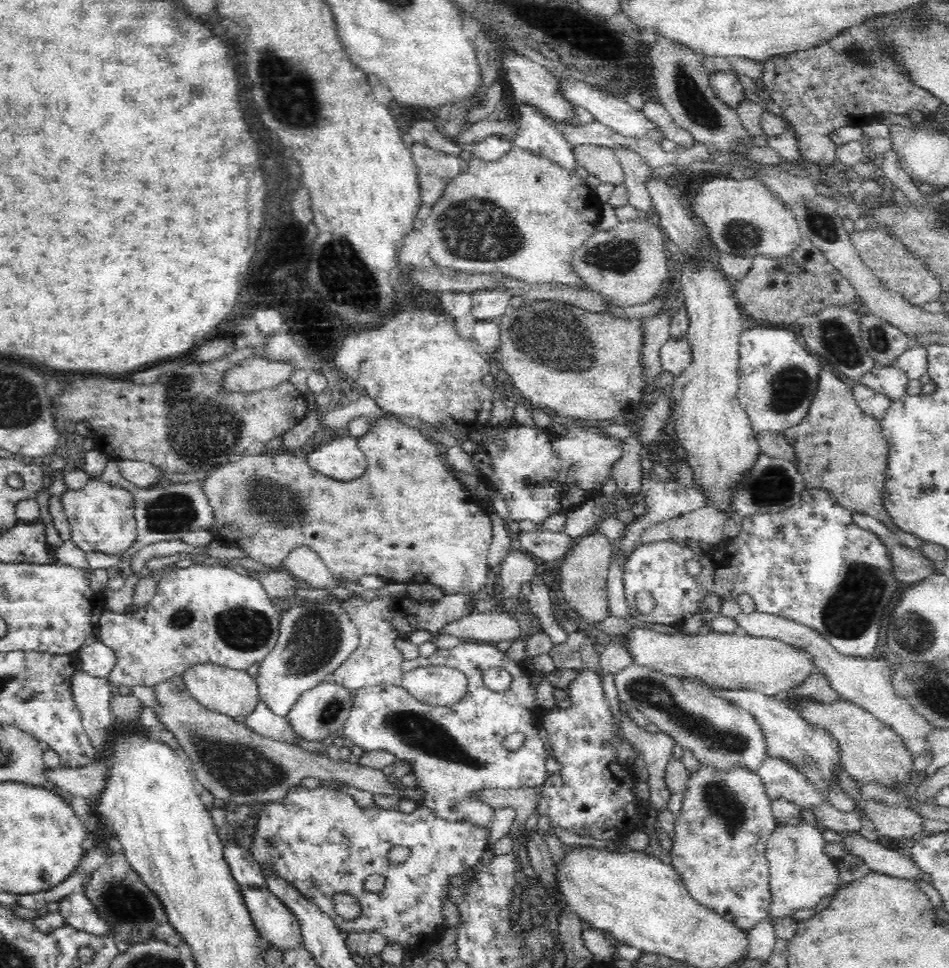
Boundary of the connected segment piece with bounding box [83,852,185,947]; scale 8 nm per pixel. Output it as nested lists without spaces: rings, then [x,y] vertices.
[[[124,852],[114,853],[106,859],[84,882],[84,894],[102,919],[108,923],[108,933],[116,944],[127,942],[130,945],[158,940],[172,946],[185,944],[181,934],[169,924],[167,913],[156,893],[148,888],[139,874],[131,867]]]

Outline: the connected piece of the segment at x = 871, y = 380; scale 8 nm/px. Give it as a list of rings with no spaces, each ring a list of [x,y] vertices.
[[[890,365],[872,367],[872,370],[863,374],[858,382],[895,401],[906,394],[908,380],[909,378],[902,369],[896,365]]]

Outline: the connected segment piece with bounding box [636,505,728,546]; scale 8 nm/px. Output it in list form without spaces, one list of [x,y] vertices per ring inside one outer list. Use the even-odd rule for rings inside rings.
[[[712,506],[688,511],[681,517],[668,519],[644,530],[636,540],[637,546],[646,545],[646,542],[684,541],[692,538],[696,542],[716,544],[724,537],[724,528],[728,524],[728,516]]]

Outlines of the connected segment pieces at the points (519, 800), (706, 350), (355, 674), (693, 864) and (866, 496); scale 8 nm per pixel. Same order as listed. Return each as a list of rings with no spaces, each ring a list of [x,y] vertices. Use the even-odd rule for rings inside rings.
[[[532,787],[531,789],[485,789],[476,790],[472,797],[478,799],[480,802],[488,803],[492,806],[492,810],[501,808],[515,808],[517,810],[517,817],[515,823],[512,825],[508,837],[519,835],[520,826],[523,826],[526,819],[534,812],[538,806],[538,789]]]
[[[653,170],[646,180],[646,187],[656,213],[660,214],[667,240],[676,242],[685,255],[680,281],[689,320],[685,338],[691,346],[693,360],[673,383],[671,422],[680,445],[687,452],[687,461],[692,464],[693,482],[710,494],[716,508],[732,514],[730,502],[734,484],[752,469],[761,452],[748,413],[741,408],[737,397],[740,337],[747,315],[733,296],[732,284],[718,267],[719,252],[707,246],[706,231],[701,223],[691,218],[681,204],[674,202],[666,179],[655,177]]]
[[[454,594],[430,603],[414,601],[408,596],[402,600],[377,599],[367,602],[358,596],[341,602],[359,630],[359,642],[348,660],[332,673],[334,682],[348,687],[349,691],[383,683],[402,687],[402,663],[405,659],[394,647],[394,640],[407,640],[410,633],[421,630],[430,632],[435,640],[436,633],[442,628],[471,613],[470,598],[474,598],[474,595]]]
[[[699,762],[697,769],[690,771],[683,791],[682,806],[677,814],[676,836],[672,839],[671,849],[671,864],[675,871],[683,878],[696,902],[727,918],[744,931],[754,928],[771,909],[770,871],[765,850],[768,837],[778,825],[771,809],[772,801],[756,770],[741,765],[721,770]]]
[[[823,367],[820,370],[817,393],[809,406],[808,416],[800,424],[785,430],[784,435],[789,444],[793,446],[793,450],[795,450],[797,470],[804,477],[807,487],[829,490],[844,508],[868,514],[868,516],[882,522],[890,531],[895,532],[898,530],[895,522],[891,520],[891,516],[885,510],[883,500],[889,458],[887,439],[882,434],[880,421],[872,415],[866,414],[860,408],[853,389],[838,379],[838,374],[828,367]]]

